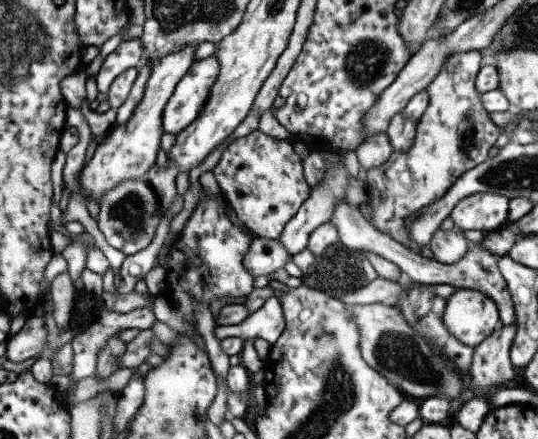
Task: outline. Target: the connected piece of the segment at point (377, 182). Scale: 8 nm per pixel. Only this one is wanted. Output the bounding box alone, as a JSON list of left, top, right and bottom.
[366,50,501,256]

